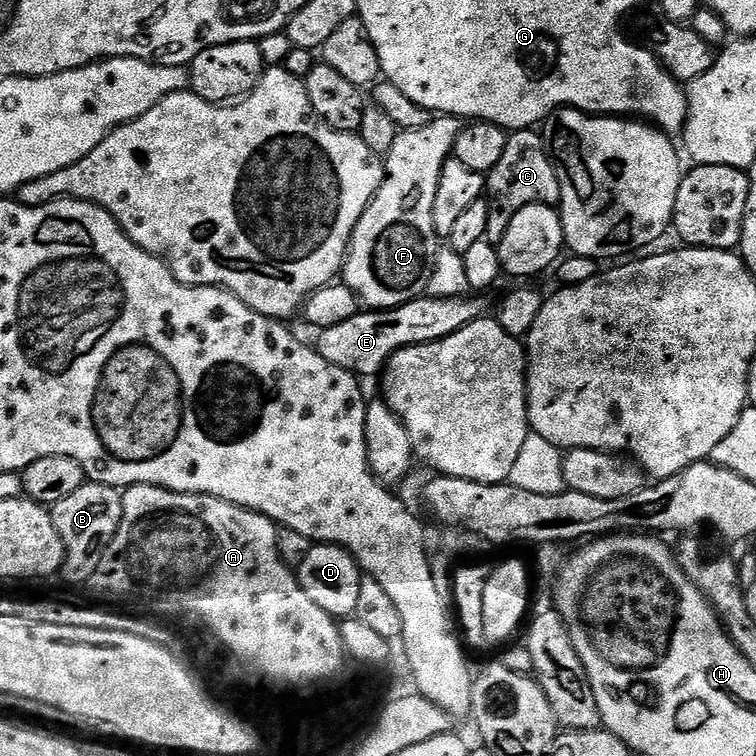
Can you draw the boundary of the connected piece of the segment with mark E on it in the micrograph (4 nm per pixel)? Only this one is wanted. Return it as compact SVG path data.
M425 295L397 308L360 310L356 315L346 318L346 322L338 322L338 326L323 329L319 333L318 350L322 358L326 358L326 362L334 362L357 377L365 378L364 376L372 376L375 372L377 375L398 349L441 340L454 334L462 326L481 319L485 315L484 304L472 299Z

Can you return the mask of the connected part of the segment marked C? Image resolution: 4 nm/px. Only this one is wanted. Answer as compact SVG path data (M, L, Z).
M521 128L513 131L506 142L506 150L502 150L502 158L486 174L486 199L488 202L488 235L486 239L499 245L504 236L506 226L518 210L531 204L560 203L560 183L556 167L548 157L544 146L544 137L539 131Z

